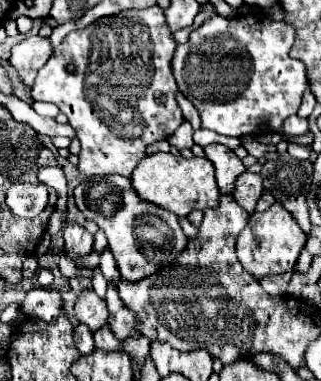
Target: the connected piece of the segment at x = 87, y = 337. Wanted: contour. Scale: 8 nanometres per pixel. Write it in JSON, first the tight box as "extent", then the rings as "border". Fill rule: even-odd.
{"extent":[75,324,95,354],"border":[[[79,324],[75,330],[75,344],[77,344],[77,350],[81,354],[89,354],[95,350],[95,342],[93,342],[93,334],[91,330],[85,326],[85,324]]]}

